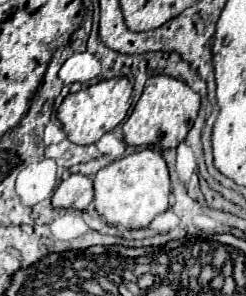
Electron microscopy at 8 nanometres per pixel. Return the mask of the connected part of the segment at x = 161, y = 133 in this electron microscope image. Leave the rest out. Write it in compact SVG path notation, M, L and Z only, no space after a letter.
M154 75L146 81L144 93L138 99L132 115L124 123L124 141L134 147L156 147L156 149L174 149L188 135L190 127L196 121L200 107L200 95L194 93L186 83L168 77Z

